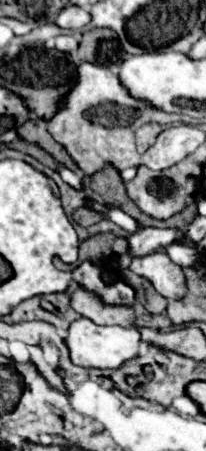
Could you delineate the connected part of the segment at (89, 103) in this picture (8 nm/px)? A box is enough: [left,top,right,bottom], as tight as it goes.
[48,63,184,175]

